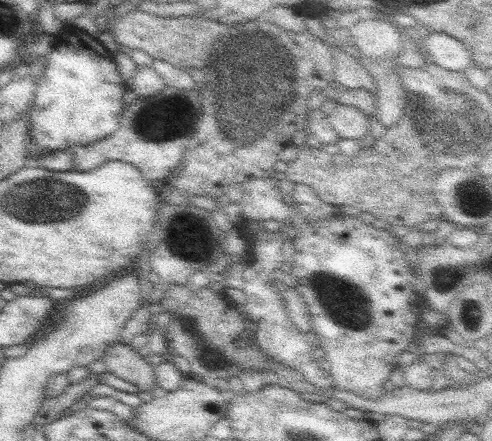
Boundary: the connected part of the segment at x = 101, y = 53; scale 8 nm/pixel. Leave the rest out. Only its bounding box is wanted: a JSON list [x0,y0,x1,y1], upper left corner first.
[29,26,127,164]

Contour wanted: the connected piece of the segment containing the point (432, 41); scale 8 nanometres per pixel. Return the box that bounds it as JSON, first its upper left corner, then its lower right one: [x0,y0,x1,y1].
[422,32,474,72]

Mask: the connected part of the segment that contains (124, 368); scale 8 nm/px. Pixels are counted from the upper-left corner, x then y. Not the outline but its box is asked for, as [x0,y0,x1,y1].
[101,340,160,393]

